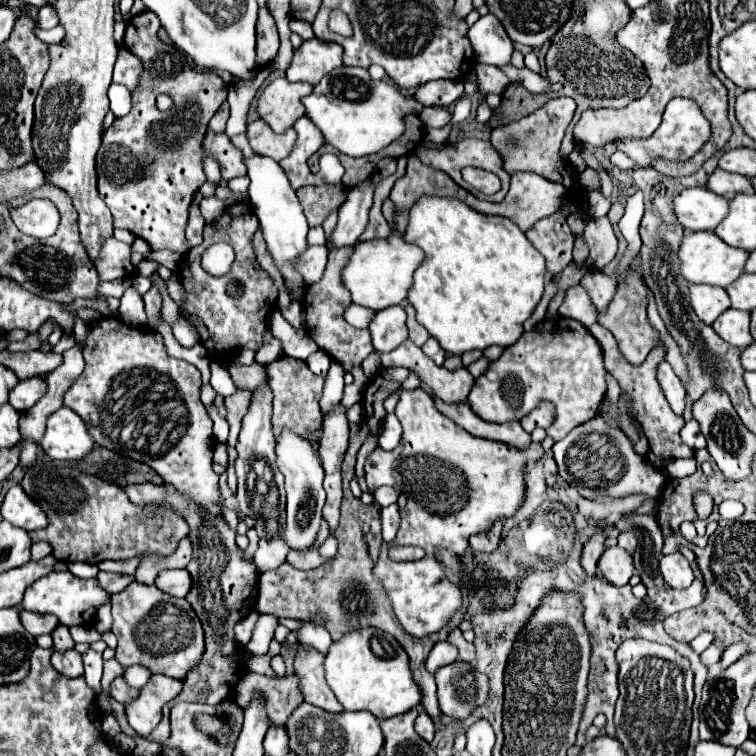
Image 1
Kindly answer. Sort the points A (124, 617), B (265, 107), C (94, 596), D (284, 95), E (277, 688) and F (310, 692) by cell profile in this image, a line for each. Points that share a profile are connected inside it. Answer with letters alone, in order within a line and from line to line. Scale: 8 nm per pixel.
A
B D
C
E
F

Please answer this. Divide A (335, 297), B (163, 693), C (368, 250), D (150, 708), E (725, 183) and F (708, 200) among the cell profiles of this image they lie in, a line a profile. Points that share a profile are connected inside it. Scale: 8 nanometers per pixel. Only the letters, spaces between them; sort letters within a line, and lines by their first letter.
A
B D
C
E
F

